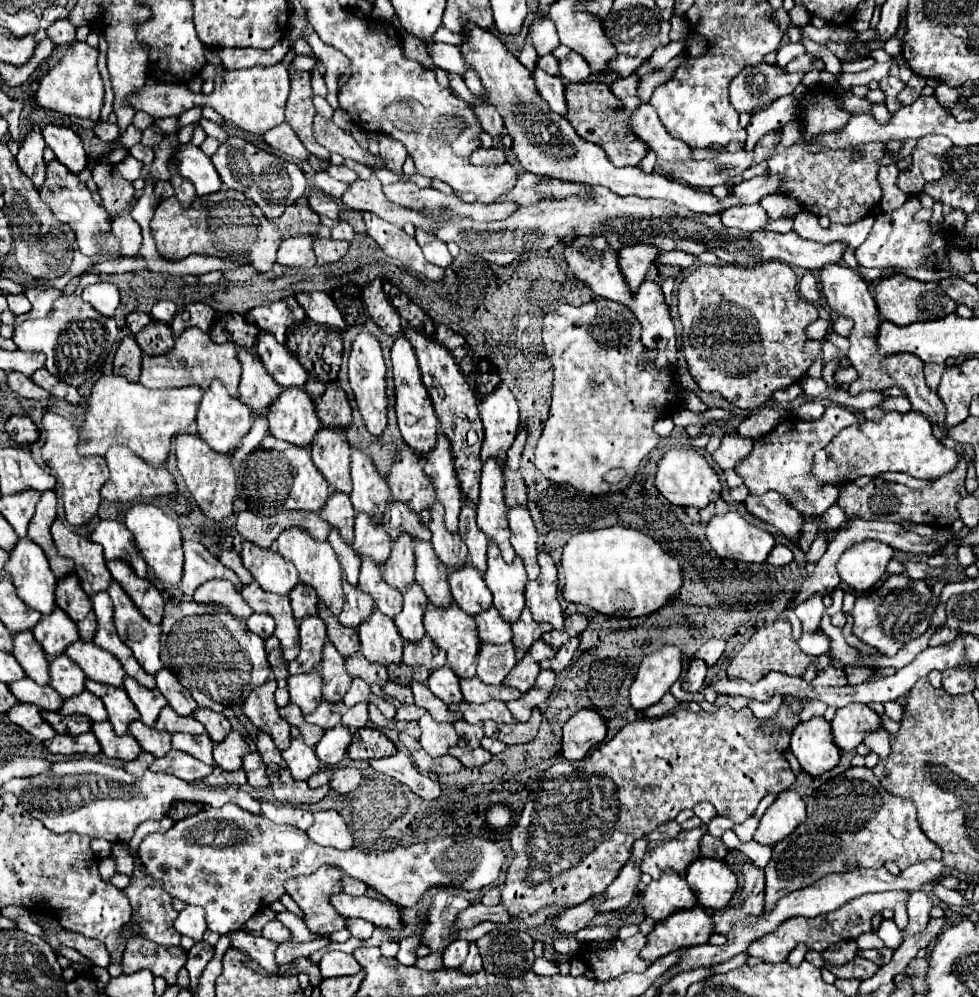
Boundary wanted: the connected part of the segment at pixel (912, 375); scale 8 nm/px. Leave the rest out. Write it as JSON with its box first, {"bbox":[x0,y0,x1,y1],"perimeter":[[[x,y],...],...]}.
{"bbox":[820,265,944,427],"perimeter":[[[826,265],[820,271],[822,279],[822,295],[826,297],[830,309],[834,309],[838,315],[854,319],[854,329],[850,333],[850,351],[848,359],[852,361],[852,367],[858,371],[858,379],[852,381],[848,393],[858,395],[862,391],[880,391],[886,387],[902,387],[906,391],[906,397],[912,403],[912,409],[918,413],[924,413],[932,425],[944,427],[944,417],[940,415],[940,401],[938,395],[930,391],[930,387],[924,381],[924,363],[914,357],[914,353],[878,353],[878,323],[880,323],[880,313],[874,305],[874,297],[868,291],[866,281],[858,275],[858,271],[842,265]]]}

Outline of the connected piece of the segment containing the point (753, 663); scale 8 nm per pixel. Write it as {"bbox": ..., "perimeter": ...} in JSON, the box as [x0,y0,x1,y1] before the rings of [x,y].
{"bbox":[726,619,830,681],"perimeter":[[[776,619],[772,625],[758,629],[750,641],[730,659],[726,673],[730,677],[742,677],[746,681],[758,681],[762,679],[768,671],[780,671],[784,675],[802,675],[806,667],[812,663],[818,663],[818,669],[824,669],[830,663],[830,657],[810,657],[796,647],[796,641],[790,637],[790,621],[786,619]]]}

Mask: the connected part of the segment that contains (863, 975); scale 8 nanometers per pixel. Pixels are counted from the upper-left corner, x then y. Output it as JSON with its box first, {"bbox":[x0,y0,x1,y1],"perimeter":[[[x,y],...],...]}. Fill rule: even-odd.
{"bbox":[826,957,880,981],"perimeter":[[[856,957],[854,961],[850,961],[850,963],[842,965],[842,967],[832,967],[832,965],[828,965],[828,963],[826,963],[826,967],[828,967],[838,979],[860,979],[860,981],[870,979],[870,977],[880,969],[876,963],[872,963],[872,961],[864,959],[864,957]]]}

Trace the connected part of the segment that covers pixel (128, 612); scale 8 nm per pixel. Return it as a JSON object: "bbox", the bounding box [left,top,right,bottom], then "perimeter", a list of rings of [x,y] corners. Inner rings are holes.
{"bbox":[108,581,164,675],"perimeter":[[[112,581],[108,595],[114,603],[114,625],[120,639],[132,649],[144,671],[156,675],[164,667],[160,661],[160,625],[150,623],[116,581]]]}

